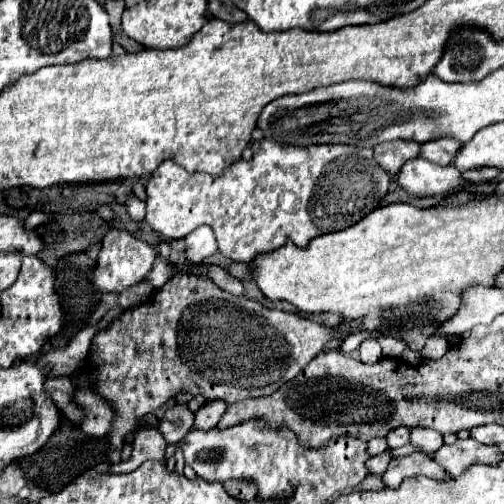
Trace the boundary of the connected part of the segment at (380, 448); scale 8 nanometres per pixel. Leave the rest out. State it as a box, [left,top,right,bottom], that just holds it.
[367,438,387,456]

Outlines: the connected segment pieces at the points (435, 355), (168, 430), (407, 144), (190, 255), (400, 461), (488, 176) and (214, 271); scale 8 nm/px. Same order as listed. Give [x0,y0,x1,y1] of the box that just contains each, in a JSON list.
[[423,338,449,360],[159,406,195,444],[375,140,419,174],[185,226,217,264],[383,452,447,488],[463,168,499,182],[209,266,245,294]]

